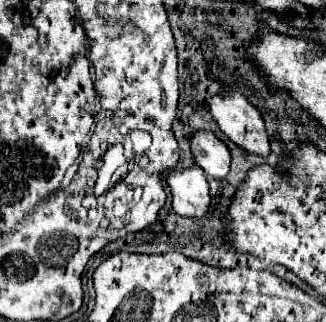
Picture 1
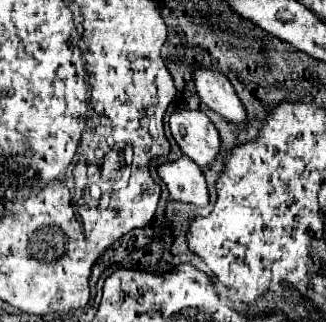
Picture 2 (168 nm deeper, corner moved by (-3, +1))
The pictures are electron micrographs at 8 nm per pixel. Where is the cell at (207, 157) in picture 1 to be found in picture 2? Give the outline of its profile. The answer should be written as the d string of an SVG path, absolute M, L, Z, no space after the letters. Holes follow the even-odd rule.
M177 110L169 120L173 138L197 166L209 168L221 150L221 138L205 112Z

